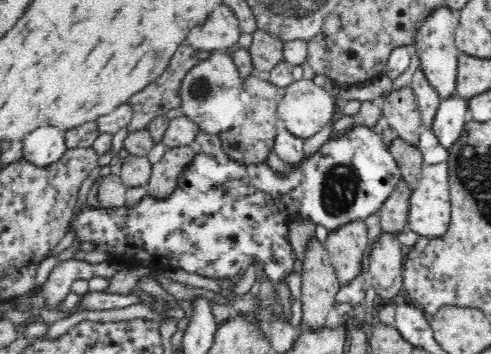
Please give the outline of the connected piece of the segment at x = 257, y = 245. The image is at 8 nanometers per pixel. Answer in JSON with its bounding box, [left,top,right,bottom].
[67,126,403,284]

